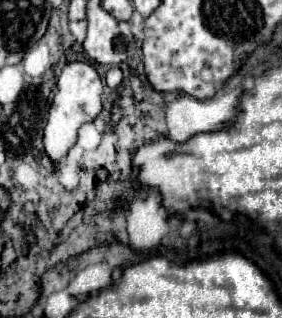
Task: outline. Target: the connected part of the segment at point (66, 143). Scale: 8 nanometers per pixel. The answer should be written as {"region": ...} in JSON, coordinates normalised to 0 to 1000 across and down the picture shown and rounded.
{"region":[[[301,195],[230,201],[230,214],[216,220],[216,233],[202,245],[202,289],[195,289],[188,327],[174,340],[167,396],[160,396],[160,421],[152,421],[160,478],[181,491],[188,509],[209,509],[238,484],[238,472],[266,453],[280,396],[294,384],[330,377],[358,352],[358,289],[365,289],[358,245],[323,201],[301,201]]]}

